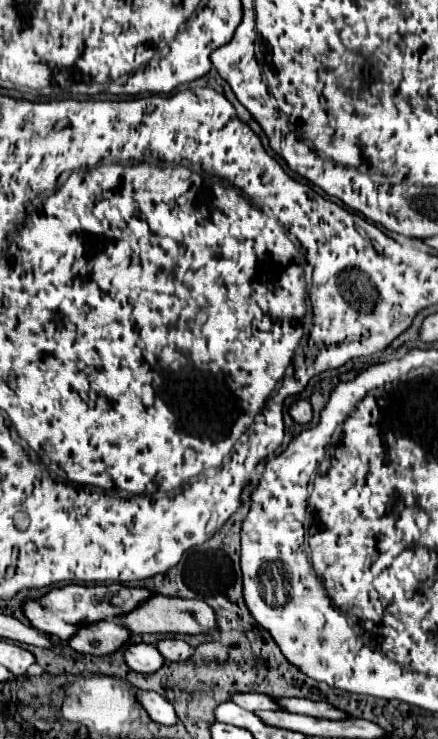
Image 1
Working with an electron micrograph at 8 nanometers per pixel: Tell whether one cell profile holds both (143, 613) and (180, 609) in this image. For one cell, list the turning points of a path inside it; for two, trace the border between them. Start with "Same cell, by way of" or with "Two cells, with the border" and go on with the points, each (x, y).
Same cell, by way of (163, 606)

